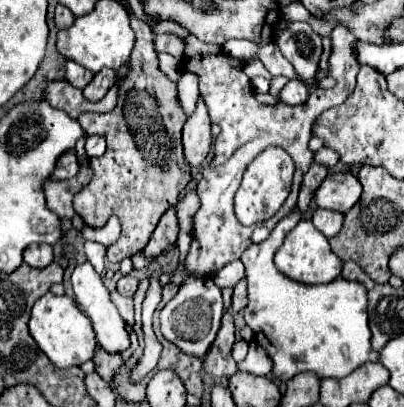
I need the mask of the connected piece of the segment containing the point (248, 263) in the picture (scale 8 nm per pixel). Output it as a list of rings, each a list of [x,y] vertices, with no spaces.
[[[295,207],[289,217],[277,223],[263,243],[251,245],[241,255],[249,297],[245,307],[245,323],[253,329],[257,345],[269,353],[273,361],[273,375],[277,379],[289,381],[303,371],[311,371],[319,379],[341,379],[357,365],[379,359],[379,353],[371,347],[367,289],[359,281],[347,281],[343,277],[323,285],[305,285],[285,277],[275,267],[273,253],[281,247],[285,235],[299,221],[301,211]]]

